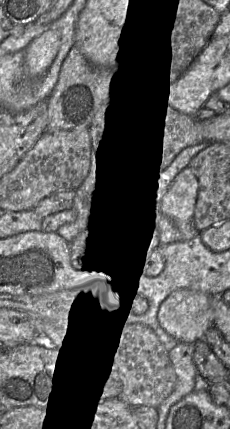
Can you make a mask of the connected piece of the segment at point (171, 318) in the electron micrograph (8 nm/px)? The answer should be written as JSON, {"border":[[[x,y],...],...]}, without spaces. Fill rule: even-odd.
{"border":[[[188,288],[176,289],[161,303],[158,320],[178,342],[195,343],[214,323],[210,295]]]}

